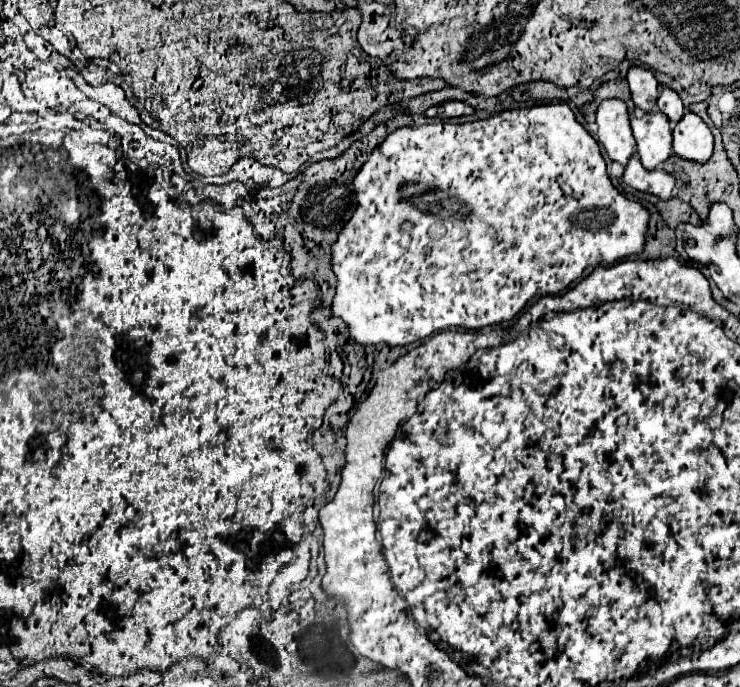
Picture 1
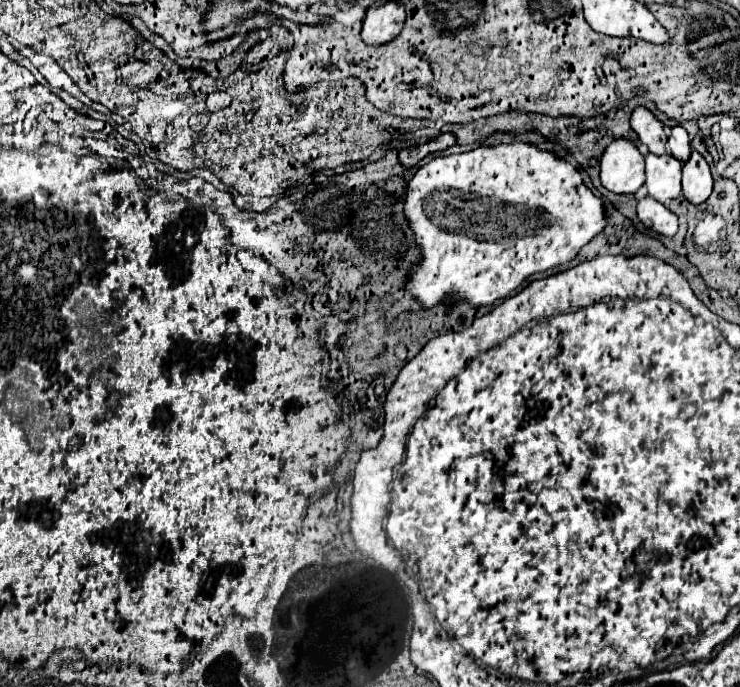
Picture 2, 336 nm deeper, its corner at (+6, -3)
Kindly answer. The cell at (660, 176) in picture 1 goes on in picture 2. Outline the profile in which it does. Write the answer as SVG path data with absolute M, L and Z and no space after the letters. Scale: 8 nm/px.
M645 197L637 203L637 215L647 229L659 235L673 237L677 233L677 215L651 197Z

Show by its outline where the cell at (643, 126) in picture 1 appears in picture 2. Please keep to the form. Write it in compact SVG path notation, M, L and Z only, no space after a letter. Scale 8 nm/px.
M649 153L645 157L647 163L647 181L645 187L649 189L649 195L663 203L669 205L673 199L681 195L681 169L683 165L673 157L673 155L653 155Z

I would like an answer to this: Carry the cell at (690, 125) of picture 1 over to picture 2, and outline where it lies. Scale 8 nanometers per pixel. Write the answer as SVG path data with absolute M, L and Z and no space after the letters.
M697 151L683 167L683 197L695 205L705 203L713 191L713 177L707 161Z

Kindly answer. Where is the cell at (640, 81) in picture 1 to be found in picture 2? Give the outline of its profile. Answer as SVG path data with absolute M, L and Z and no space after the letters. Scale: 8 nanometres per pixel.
M637 107L631 115L631 127L637 133L639 141L643 145L649 147L649 151L653 155L663 155L665 151L665 143L667 143L667 133L663 129L663 125L655 119L655 115L651 111L647 111L645 107Z

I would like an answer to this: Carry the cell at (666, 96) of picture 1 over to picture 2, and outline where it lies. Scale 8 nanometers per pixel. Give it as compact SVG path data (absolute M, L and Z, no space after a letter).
M673 127L671 129L671 137L667 141L669 145L669 153L679 159L681 163L685 163L691 157L691 141L687 137L687 131L683 127Z

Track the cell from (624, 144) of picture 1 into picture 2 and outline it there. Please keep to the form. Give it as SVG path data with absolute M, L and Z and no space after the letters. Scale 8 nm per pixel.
M615 139L601 157L601 183L617 195L635 195L645 183L645 159L627 139Z

